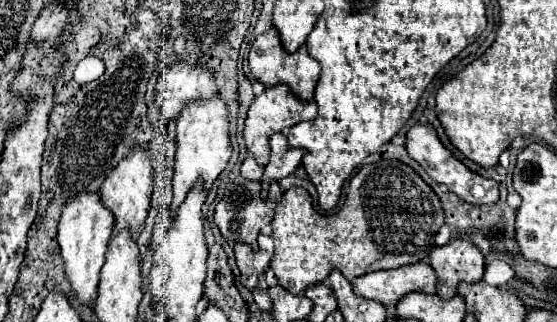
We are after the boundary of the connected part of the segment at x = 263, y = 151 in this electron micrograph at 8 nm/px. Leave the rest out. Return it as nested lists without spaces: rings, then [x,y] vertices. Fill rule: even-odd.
[[[279,84],[275,88],[267,88],[249,106],[247,120],[245,120],[245,130],[243,130],[245,146],[247,146],[249,154],[257,160],[257,164],[263,168],[269,160],[269,136],[273,132],[287,132],[293,124],[303,122],[303,120],[313,120],[315,116],[317,116],[315,100],[311,100],[311,102],[295,100],[295,96],[289,96],[289,92],[287,92],[287,88],[283,88],[283,84]]]

